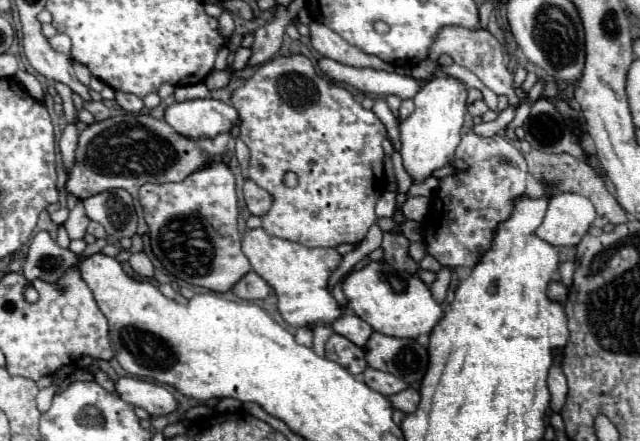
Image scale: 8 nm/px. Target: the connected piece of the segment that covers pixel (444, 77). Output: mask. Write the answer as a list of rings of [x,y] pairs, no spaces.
[[[435,69],[429,79],[421,81],[413,101],[415,111],[401,121],[401,157],[411,179],[421,183],[435,169],[445,167],[459,145],[459,131],[467,111],[467,85],[453,75],[447,75],[443,69]]]

